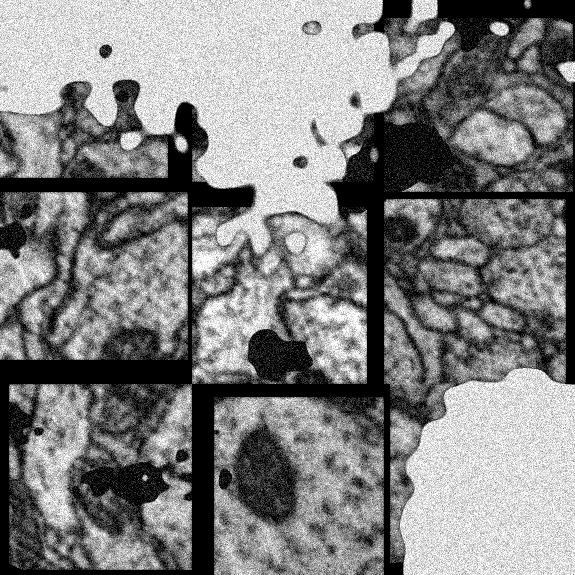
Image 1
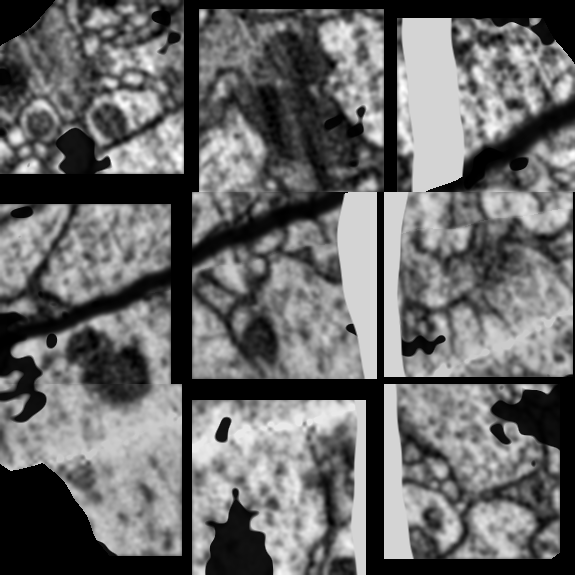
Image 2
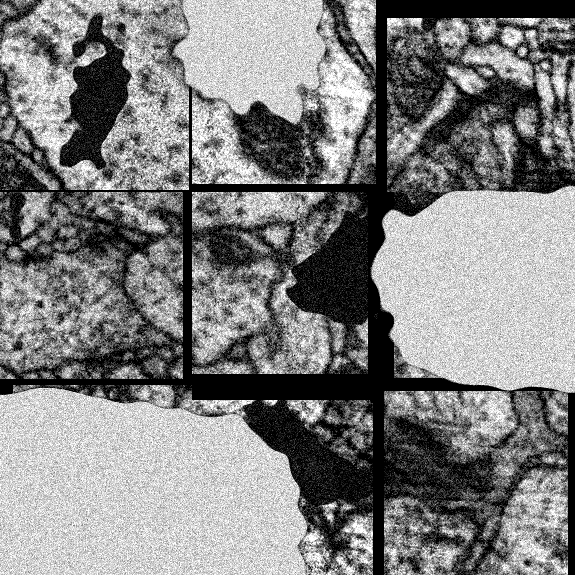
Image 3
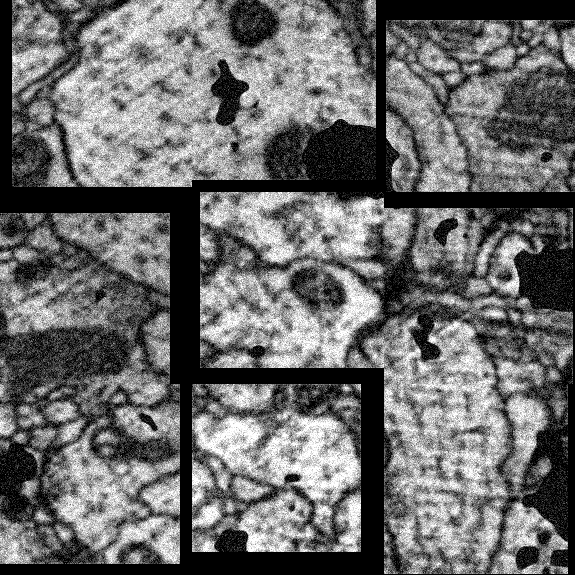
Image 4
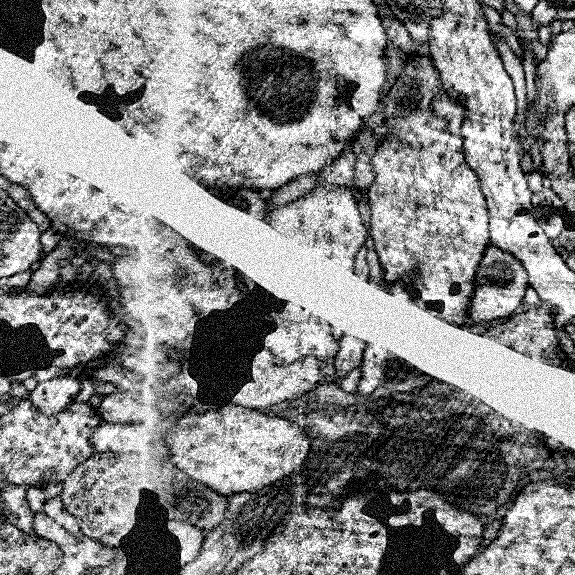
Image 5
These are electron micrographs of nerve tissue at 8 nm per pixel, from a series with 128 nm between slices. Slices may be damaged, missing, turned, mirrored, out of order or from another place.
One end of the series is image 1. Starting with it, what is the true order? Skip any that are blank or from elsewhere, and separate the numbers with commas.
1, 5, 2, 3, 4

